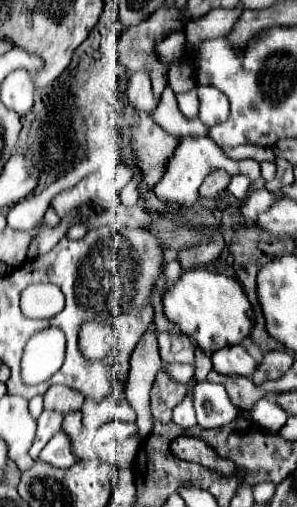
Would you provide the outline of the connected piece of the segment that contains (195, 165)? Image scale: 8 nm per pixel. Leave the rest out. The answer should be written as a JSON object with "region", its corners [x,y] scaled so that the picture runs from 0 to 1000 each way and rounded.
{"region":[[[613,270],[599,294],[586,298],[579,314],[566,318],[559,341],[545,349],[545,357],[532,361],[532,369],[519,369],[525,389],[552,400],[552,404],[586,404],[586,408],[653,408],[653,400],[667,396],[667,369],[680,365],[687,349],[714,337],[714,333],[761,333],[774,345],[795,341],[822,341],[835,345],[848,357],[869,357],[875,345],[875,321],[855,314],[822,314],[822,318],[781,318],[727,282],[714,282],[700,270]]]}

